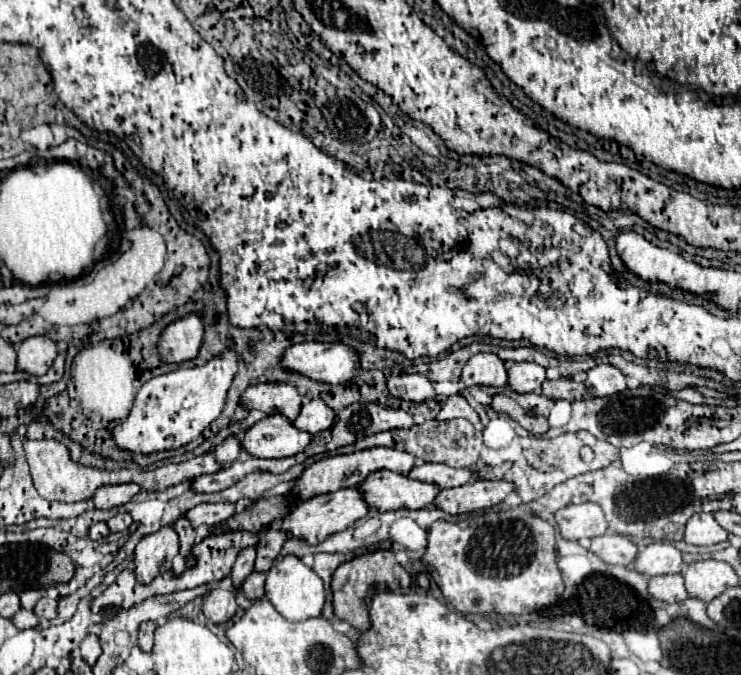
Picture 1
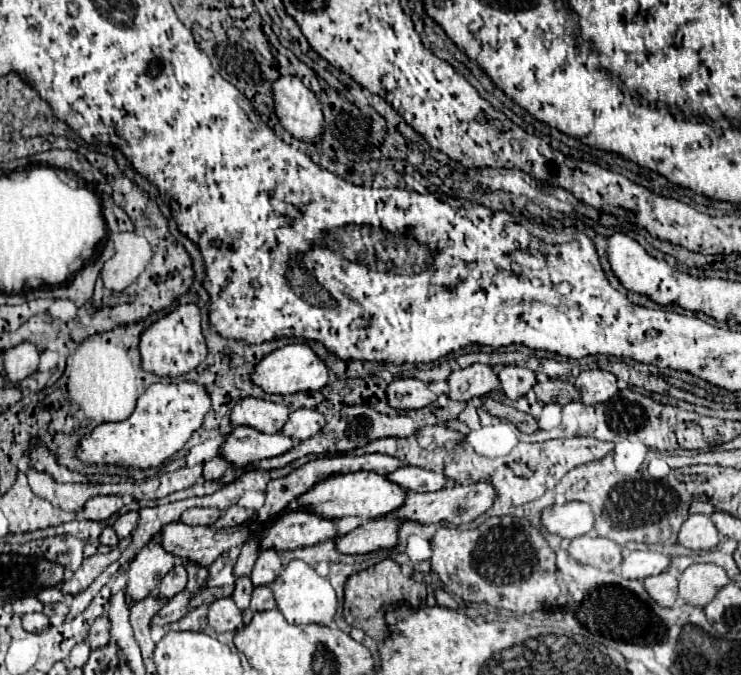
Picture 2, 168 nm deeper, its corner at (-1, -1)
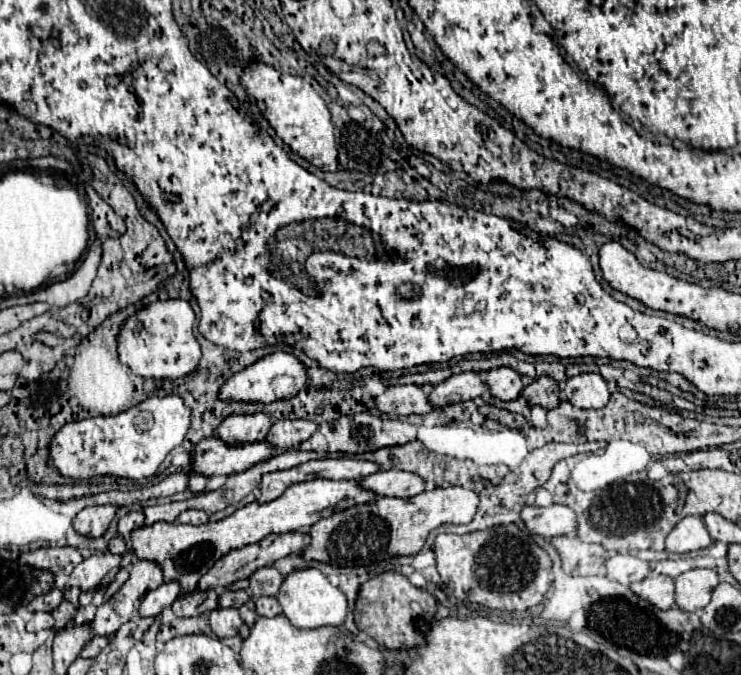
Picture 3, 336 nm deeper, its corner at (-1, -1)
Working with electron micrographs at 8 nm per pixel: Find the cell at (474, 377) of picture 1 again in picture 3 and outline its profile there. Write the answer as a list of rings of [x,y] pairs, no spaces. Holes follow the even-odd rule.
[[[463,372],[463,374],[451,376],[445,382],[433,386],[433,390],[429,394],[429,402],[435,408],[443,408],[449,404],[473,400],[473,398],[481,396],[485,390],[487,390],[487,386],[479,380],[477,372]]]

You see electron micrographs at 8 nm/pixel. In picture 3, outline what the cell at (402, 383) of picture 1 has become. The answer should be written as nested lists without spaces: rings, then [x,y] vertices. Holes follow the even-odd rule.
[[[389,386],[381,396],[375,398],[381,412],[389,416],[409,416],[409,414],[429,414],[433,406],[427,402],[427,394],[421,386]]]

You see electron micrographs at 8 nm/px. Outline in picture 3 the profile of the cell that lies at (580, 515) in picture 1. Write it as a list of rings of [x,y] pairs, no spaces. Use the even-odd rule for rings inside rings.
[[[551,504],[547,508],[525,506],[521,510],[521,518],[533,534],[539,534],[543,538],[575,532],[575,512],[569,506],[561,504]]]

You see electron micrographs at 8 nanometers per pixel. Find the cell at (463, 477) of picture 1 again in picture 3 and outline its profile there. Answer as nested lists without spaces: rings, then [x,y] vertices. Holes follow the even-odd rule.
[[[379,470],[359,480],[359,486],[377,496],[397,496],[397,498],[411,498],[425,490],[423,478],[403,470]]]

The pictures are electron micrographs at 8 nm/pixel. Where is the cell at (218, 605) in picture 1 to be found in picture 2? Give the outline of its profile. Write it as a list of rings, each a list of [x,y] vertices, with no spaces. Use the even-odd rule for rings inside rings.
[[[231,598],[215,600],[209,606],[207,620],[215,632],[227,632],[227,630],[241,630],[243,628],[241,610],[235,606],[235,602]]]

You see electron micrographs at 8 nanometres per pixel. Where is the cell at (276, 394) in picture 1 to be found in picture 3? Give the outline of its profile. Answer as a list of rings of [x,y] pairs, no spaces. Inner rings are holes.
[[[263,412],[251,416],[227,416],[215,430],[215,436],[227,446],[243,446],[253,442],[263,442],[267,430],[271,428],[271,418]]]

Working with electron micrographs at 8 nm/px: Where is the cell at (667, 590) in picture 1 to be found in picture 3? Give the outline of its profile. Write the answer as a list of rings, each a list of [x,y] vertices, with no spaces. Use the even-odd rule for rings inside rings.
[[[649,574],[641,582],[629,586],[639,598],[647,600],[659,610],[669,610],[675,604],[675,582],[663,574]]]

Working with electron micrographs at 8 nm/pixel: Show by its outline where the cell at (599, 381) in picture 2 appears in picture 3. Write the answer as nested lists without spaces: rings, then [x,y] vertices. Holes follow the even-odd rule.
[[[577,374],[567,380],[563,396],[575,408],[603,408],[611,394],[601,374]]]

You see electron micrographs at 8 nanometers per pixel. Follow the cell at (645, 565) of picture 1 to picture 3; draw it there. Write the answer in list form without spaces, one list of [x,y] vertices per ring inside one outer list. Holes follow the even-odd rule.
[[[615,554],[609,560],[605,560],[607,578],[611,578],[619,584],[625,584],[625,586],[643,580],[649,572],[651,572],[649,564],[631,554]]]

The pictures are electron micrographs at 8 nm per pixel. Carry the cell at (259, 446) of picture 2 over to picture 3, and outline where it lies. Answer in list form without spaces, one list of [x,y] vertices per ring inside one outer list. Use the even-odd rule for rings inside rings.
[[[211,436],[195,444],[191,452],[191,472],[201,476],[231,476],[245,472],[261,460],[267,460],[271,452],[273,446],[267,446],[265,442],[229,448],[219,438]]]

